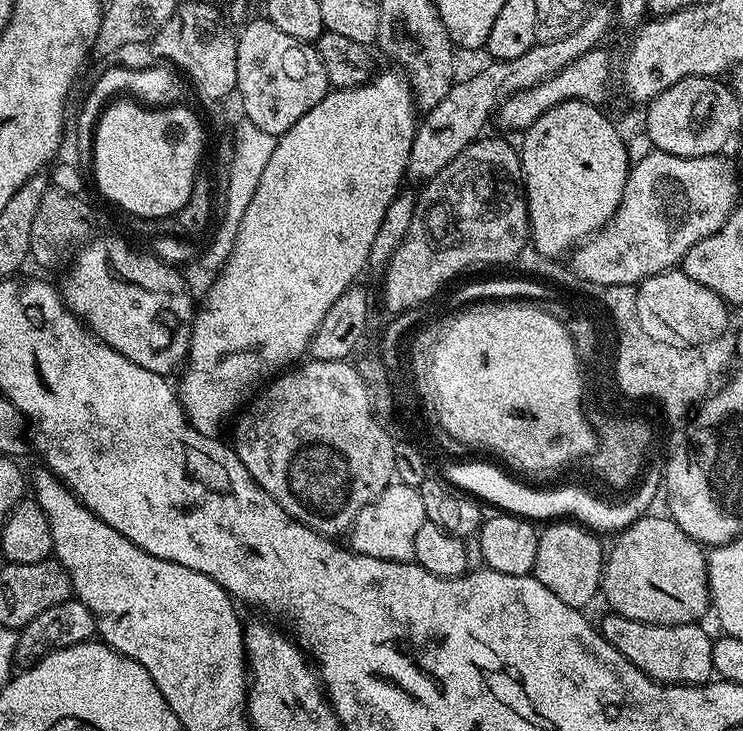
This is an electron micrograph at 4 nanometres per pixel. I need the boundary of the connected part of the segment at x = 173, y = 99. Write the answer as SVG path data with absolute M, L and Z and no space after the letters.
M166 64L157 65L146 68L110 66L95 80L76 120L76 146L78 156L84 164L91 161L92 141L95 139L96 124L100 120L100 115L116 97L126 95L147 107L169 107L185 99L186 90L188 91L185 79L173 67Z

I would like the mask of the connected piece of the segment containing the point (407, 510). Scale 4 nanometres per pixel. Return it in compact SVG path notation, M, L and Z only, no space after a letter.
M393 482L377 500L370 502L356 515L350 529L351 551L390 562L407 564L415 561L414 537L418 535L418 530L422 530L424 523L426 509L422 506L420 489Z

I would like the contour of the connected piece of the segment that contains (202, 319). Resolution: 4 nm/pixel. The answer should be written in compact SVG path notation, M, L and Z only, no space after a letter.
M377 71L367 83L356 88L329 91L328 95L322 98L322 102L318 102L318 106L302 114L302 118L298 118L298 122L294 122L294 126L290 126L290 130L286 130L283 136L277 139L274 154L270 154L270 162L266 162L266 170L258 181L258 190L254 190L254 198L250 198L250 206L246 206L246 214L242 214L236 241L232 244L232 253L203 297L204 309L201 312L199 309L192 321L192 337L188 347L188 358L179 377L181 380L180 384L178 383L178 395L180 404L188 415L188 421L194 426L194 430L198 430L198 434L223 437L228 419L230 424L233 417L253 399L257 389L265 382L271 381L277 374L283 373L289 366L295 365L301 359L299 356L303 357L307 353L310 342L314 338L314 330L318 330L322 318L326 318L326 310L334 306L336 299L345 290L353 287L355 280L352 279L363 268L369 267L370 246L374 246L378 226L382 226L382 218L386 218L386 210L390 210L390 202L394 202L394 198L402 190L403 184L400 183L405 183L410 146L414 142L418 123L418 109L412 99L412 88L399 71L391 71Z

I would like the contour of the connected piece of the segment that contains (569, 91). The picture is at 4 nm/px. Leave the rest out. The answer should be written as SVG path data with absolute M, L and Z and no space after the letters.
M597 46L591 48L586 54L582 54L582 58L570 62L570 66L558 70L558 74L538 82L538 86L530 86L518 94L507 97L504 103L496 109L494 120L495 123L496 121L500 123L502 127L509 128L510 131L520 134L528 129L538 118L542 118L542 114L546 114L546 110L558 106L562 102L581 100L587 104L600 106L603 105L603 100L611 92L612 60L608 57L608 52L604 49L604 46Z

